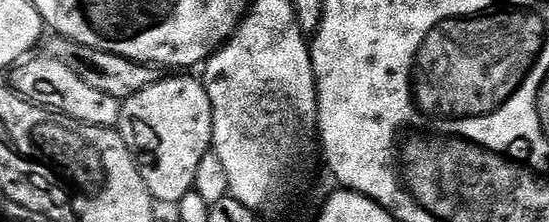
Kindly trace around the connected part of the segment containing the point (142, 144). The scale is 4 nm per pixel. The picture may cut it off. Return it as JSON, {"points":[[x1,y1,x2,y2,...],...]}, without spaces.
{"points":[[191,75,167,76,122,102,123,110,117,128,129,151,135,156,141,179,145,179,145,187,149,187,151,196,156,202,163,204,164,201,165,204,174,206,184,195,194,190,197,167,201,164,201,159,205,159,205,155,212,152,213,107,209,103,209,95,202,80,195,78,194,81,187,77]]}

